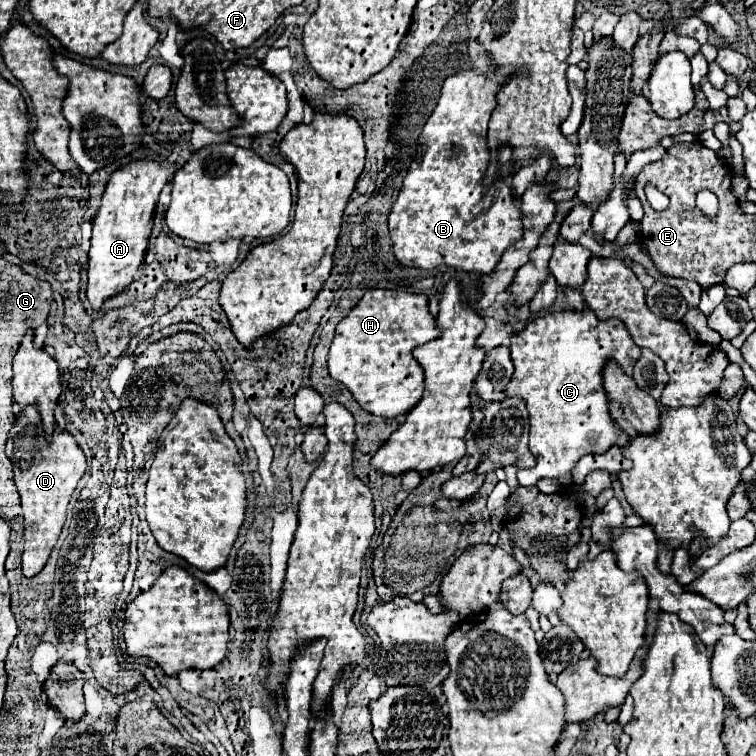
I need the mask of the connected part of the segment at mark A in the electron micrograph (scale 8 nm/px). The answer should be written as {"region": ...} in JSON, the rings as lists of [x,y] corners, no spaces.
{"region":[[[136,159],[116,169],[104,189],[102,205],[94,217],[94,229],[90,239],[90,263],[88,263],[88,287],[86,295],[94,309],[100,309],[102,301],[120,293],[130,285],[138,265],[144,261],[148,239],[152,233],[152,215],[162,187],[172,179],[174,171],[182,167],[184,159],[170,163],[154,159]]]}

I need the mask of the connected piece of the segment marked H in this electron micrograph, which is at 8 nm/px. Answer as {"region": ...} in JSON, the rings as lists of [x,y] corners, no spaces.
{"region":[[[368,289],[336,327],[328,353],[328,371],[350,389],[364,411],[380,417],[404,415],[420,401],[424,391],[424,371],[412,357],[412,349],[438,335],[424,293]]]}

